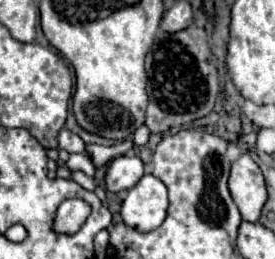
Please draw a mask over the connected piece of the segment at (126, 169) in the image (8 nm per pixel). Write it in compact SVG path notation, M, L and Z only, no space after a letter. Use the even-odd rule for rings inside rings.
M123 154L117 156L107 164L107 174L105 174L105 188L113 194L121 190L133 188L143 176L143 162L135 154Z

